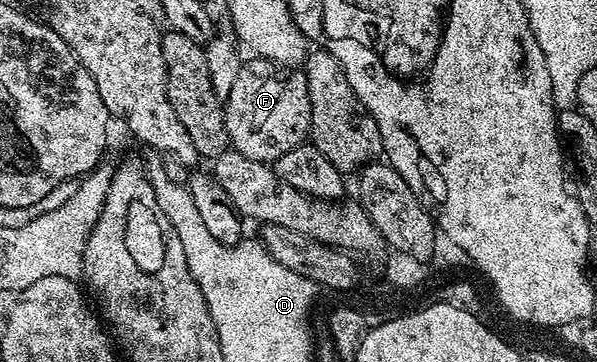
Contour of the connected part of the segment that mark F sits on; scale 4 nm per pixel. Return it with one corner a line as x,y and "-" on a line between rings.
252,57
242,63
223,105
230,147
249,160
272,164
308,139
311,102
305,73
300,69
279,67
265,58

